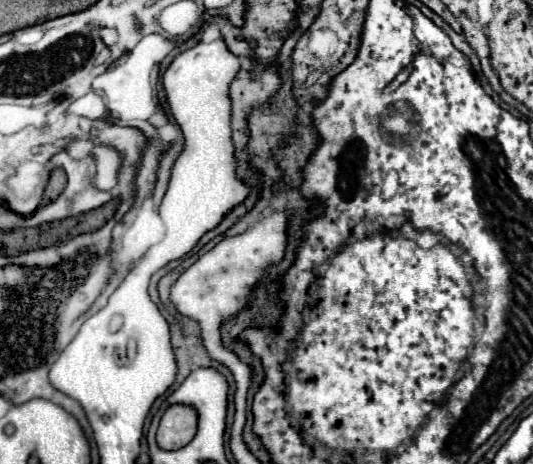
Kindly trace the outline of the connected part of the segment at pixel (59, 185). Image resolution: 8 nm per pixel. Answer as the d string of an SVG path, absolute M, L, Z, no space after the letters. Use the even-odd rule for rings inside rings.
M55 170L51 174L51 180L49 180L49 186L45 188L45 196L43 196L43 206L47 206L49 202L53 202L53 198L59 198L59 194L63 192L67 184L67 178L65 178L65 172L63 170Z

